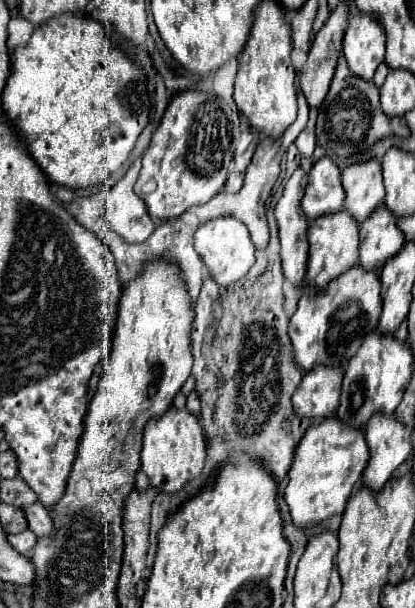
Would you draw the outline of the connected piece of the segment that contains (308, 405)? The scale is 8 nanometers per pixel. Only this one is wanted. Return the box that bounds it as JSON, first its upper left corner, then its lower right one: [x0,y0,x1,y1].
[292,368,342,418]

